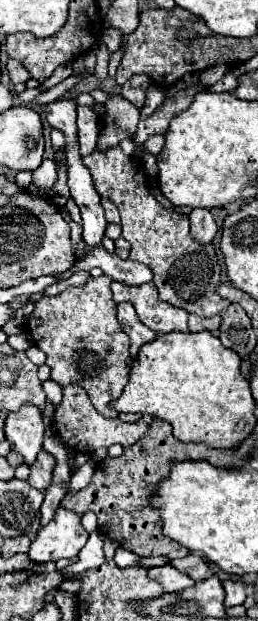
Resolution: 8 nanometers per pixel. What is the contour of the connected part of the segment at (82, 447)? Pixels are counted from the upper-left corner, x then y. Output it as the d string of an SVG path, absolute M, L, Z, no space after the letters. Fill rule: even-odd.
M65 386L63 388L63 400L61 404L55 408L55 428L61 436L61 440L73 450L73 452L81 452L81 454L93 454L97 448L105 446L109 448L111 444L121 444L121 446L131 446L135 444L137 438L143 436L143 432L147 430L147 422L139 420L135 424L127 424L119 418L111 420L111 418L103 418L91 404L87 392L83 388L73 386Z

